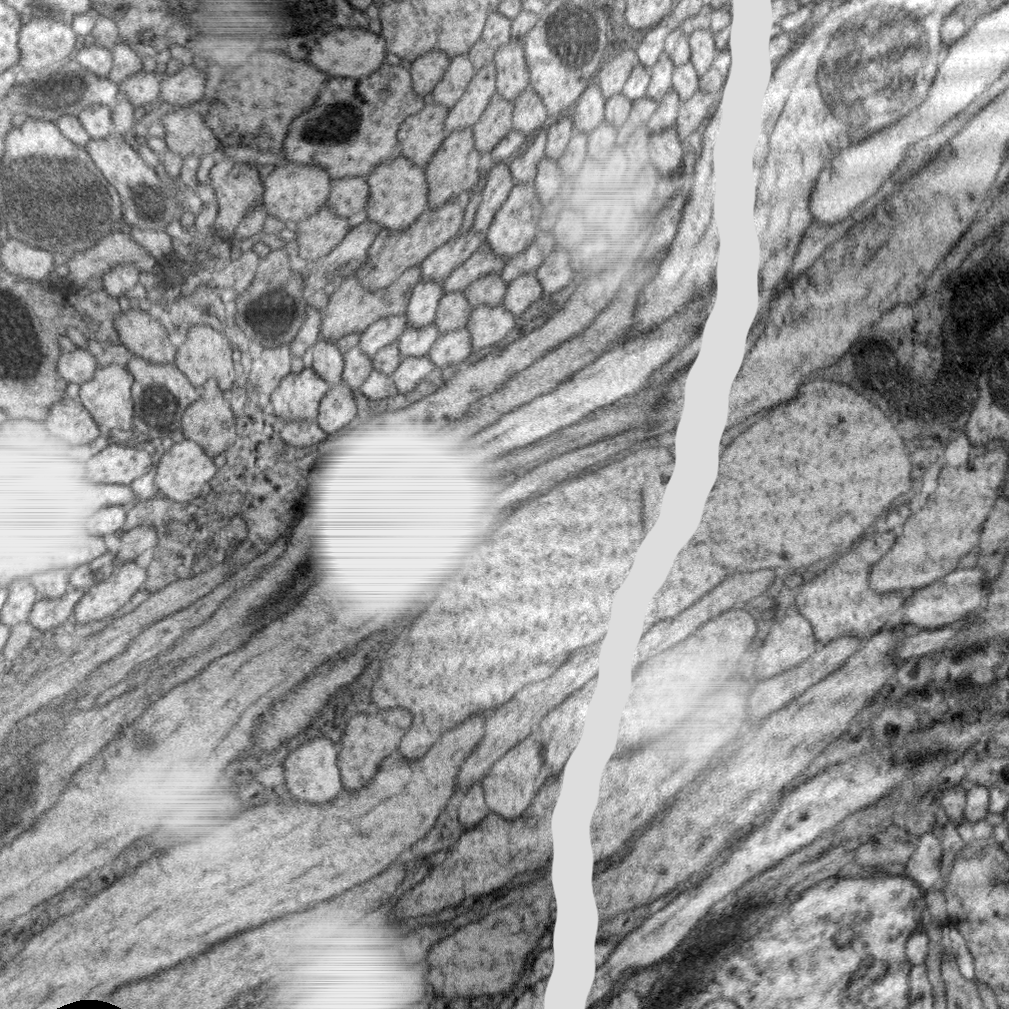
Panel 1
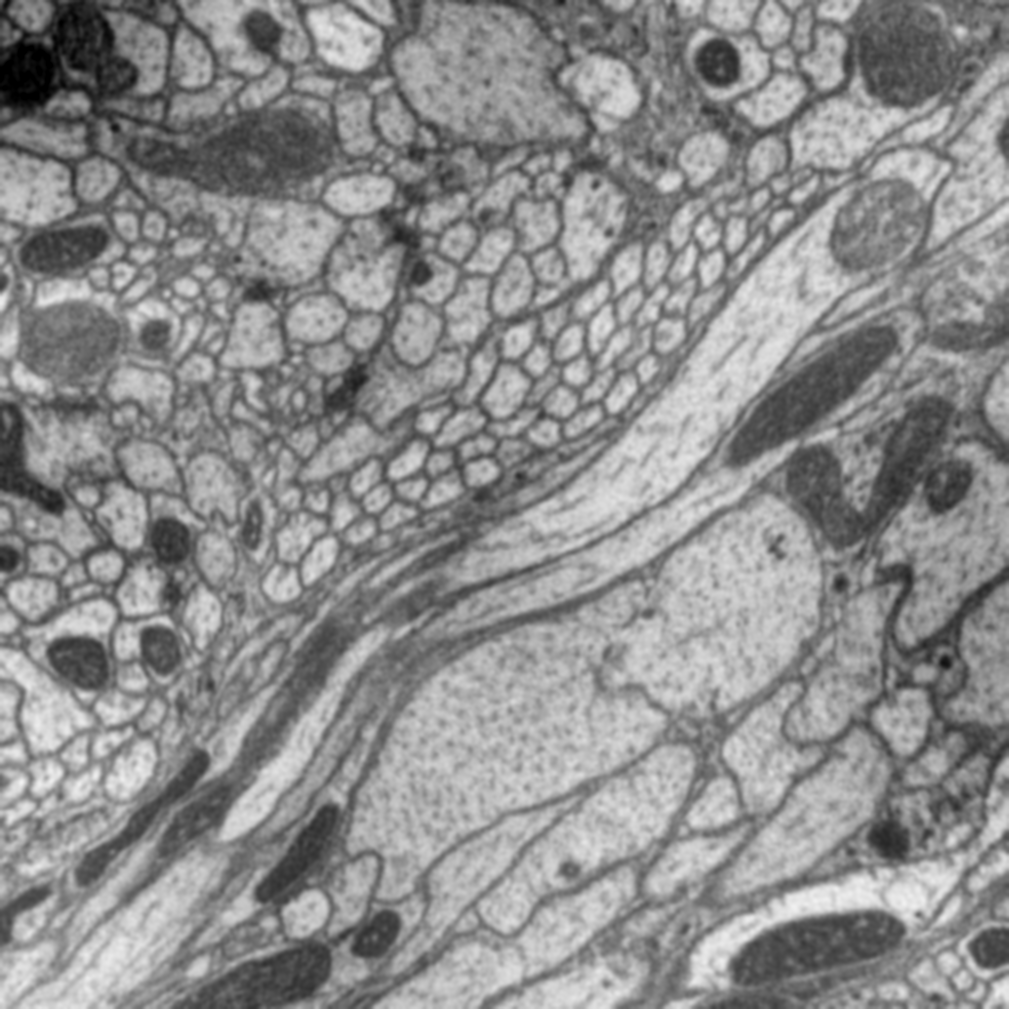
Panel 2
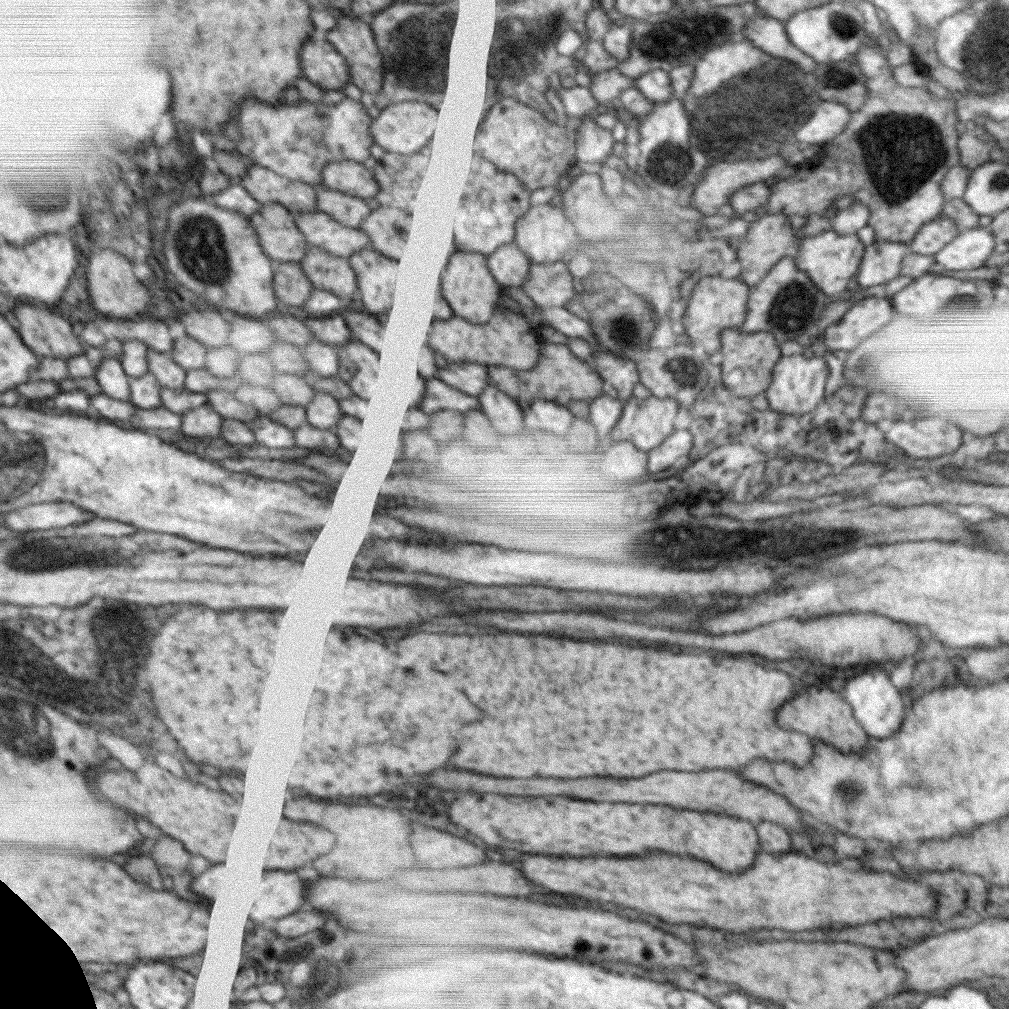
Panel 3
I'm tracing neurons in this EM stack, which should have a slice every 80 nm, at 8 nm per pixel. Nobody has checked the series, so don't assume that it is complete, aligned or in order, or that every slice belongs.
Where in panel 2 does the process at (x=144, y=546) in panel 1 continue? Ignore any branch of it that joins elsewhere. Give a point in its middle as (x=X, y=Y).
(x=156, y=712)

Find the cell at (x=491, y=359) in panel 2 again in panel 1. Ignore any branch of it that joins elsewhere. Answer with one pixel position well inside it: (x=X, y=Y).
(x=497, y=188)

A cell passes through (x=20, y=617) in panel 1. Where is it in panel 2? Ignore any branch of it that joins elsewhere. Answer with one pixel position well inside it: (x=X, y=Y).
(x=46, y=774)

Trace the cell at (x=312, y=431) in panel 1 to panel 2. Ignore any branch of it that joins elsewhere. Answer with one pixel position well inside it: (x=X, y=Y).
(x=280, y=586)

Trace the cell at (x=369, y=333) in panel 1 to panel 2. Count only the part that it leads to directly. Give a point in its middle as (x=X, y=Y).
(x=366, y=477)

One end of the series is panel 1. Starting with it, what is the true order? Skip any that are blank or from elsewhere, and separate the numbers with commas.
1, 3, 2

